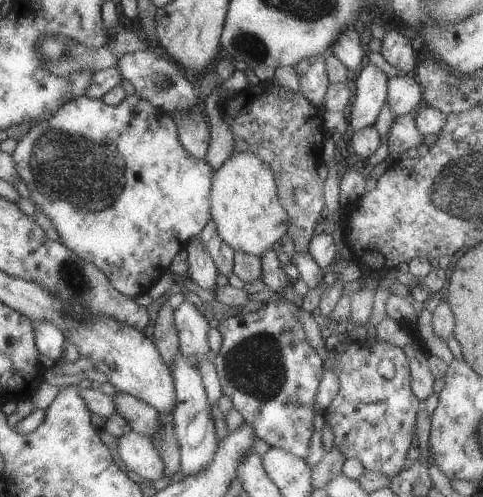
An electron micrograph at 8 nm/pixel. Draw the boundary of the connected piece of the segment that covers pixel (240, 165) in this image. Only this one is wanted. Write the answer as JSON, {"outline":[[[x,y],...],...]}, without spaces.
{"outline":[[[235,152],[229,155],[214,171],[210,180],[210,219],[215,223],[219,236],[233,250],[245,254],[260,256],[271,249],[277,239],[288,233],[289,220],[287,213],[280,205],[276,193],[273,171],[256,154],[250,152]]]}

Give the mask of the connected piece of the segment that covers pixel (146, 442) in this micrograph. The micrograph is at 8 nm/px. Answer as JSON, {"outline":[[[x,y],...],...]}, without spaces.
{"outline":[[[127,431],[119,435],[116,451],[123,465],[145,481],[157,481],[162,475],[163,461],[147,435]]]}

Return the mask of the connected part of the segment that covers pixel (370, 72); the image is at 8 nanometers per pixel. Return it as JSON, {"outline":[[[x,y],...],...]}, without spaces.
{"outline":[[[367,62],[365,67],[359,69],[348,120],[351,130],[355,132],[374,126],[386,99],[387,81],[385,74],[371,63]]]}

